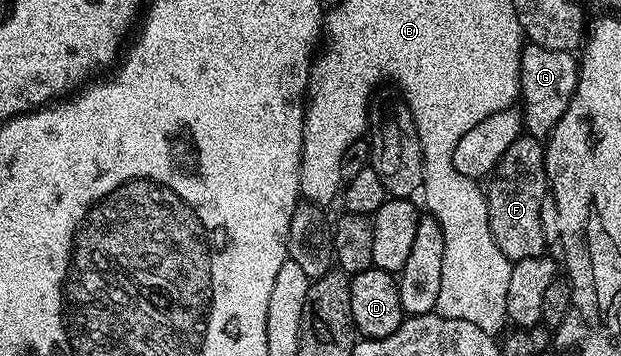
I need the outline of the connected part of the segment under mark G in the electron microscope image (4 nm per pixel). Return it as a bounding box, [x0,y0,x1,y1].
[519,44,579,139]

